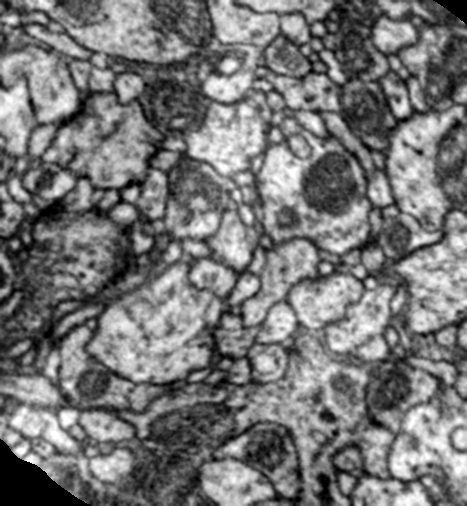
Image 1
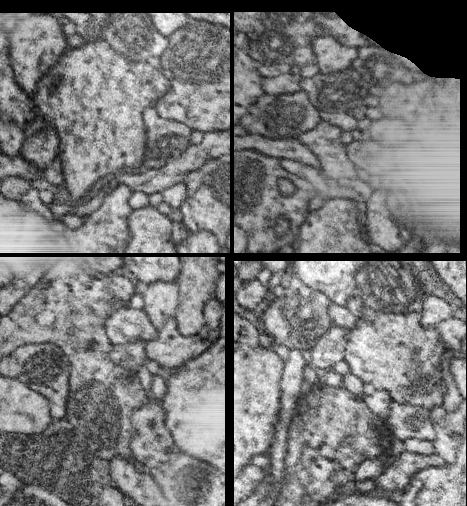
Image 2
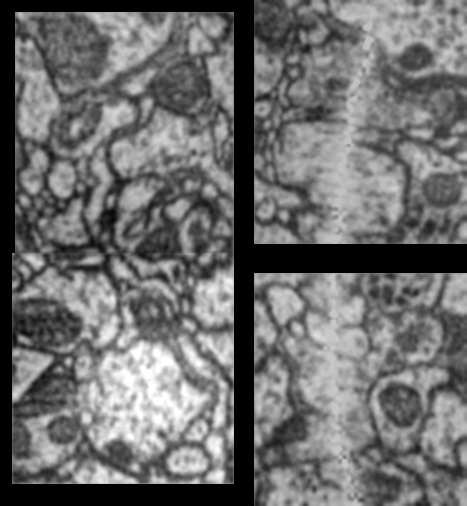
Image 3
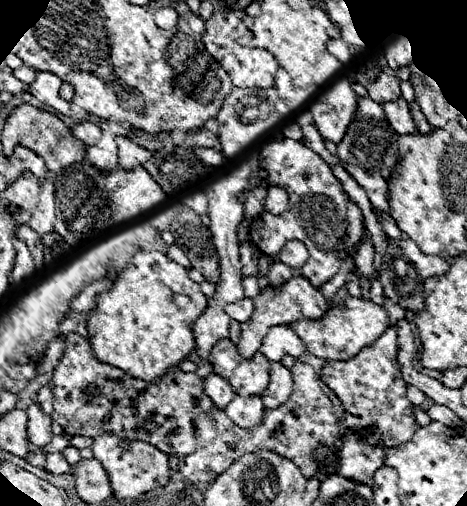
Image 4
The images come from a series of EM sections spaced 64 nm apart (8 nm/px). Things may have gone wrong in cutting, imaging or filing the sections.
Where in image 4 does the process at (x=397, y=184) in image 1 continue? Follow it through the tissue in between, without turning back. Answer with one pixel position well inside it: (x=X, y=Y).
(x=443, y=184)

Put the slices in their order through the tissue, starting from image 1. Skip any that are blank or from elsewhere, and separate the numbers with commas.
1, 2, 3, 4

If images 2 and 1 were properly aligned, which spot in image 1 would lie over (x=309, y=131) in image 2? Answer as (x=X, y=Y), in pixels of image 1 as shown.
(x=341, y=98)

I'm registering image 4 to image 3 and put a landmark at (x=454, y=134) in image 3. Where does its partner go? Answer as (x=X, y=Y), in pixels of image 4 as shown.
(x=30, y=369)

